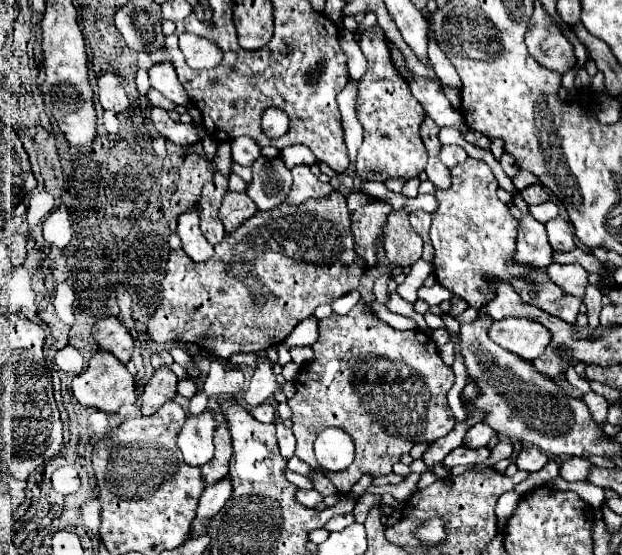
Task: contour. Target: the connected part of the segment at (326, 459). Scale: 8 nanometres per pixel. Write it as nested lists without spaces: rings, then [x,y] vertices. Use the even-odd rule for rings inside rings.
[[[327,427],[321,431],[315,441],[315,455],[321,473],[337,473],[347,469],[353,463],[353,439],[339,427]]]

